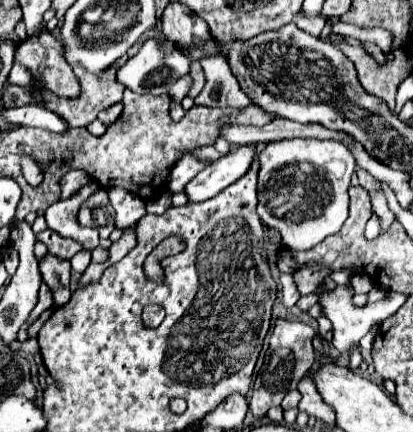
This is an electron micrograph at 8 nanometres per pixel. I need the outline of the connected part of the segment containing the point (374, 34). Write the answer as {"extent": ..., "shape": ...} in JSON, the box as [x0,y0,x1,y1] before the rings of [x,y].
{"extent":[332,21,393,53],"shape":[[[337,21],[332,24],[332,32],[343,35],[343,37],[351,37],[351,39],[359,39],[359,41],[373,41],[377,43],[385,53],[391,53],[391,45],[393,45],[393,35],[387,29],[363,29],[363,27],[355,27],[355,25],[347,25],[347,23]]]}

